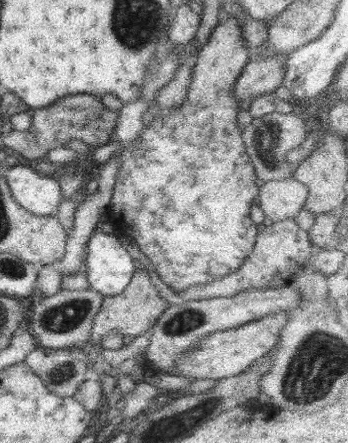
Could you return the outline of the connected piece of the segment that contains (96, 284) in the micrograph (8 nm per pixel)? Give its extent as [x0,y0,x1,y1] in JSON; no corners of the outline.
[86,230,136,297]

